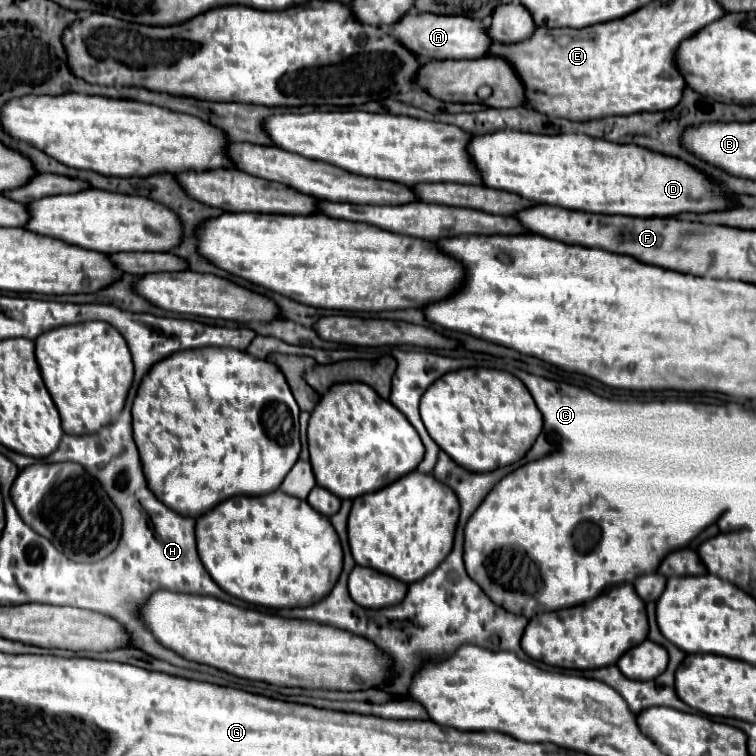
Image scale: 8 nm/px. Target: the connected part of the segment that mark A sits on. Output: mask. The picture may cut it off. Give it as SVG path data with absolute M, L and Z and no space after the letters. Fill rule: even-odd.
M413 14L403 16L399 24L393 24L391 32L399 36L399 44L411 48L419 58L425 60L469 60L487 54L491 38L485 32L481 22L475 22L465 16L435 16L435 14Z

